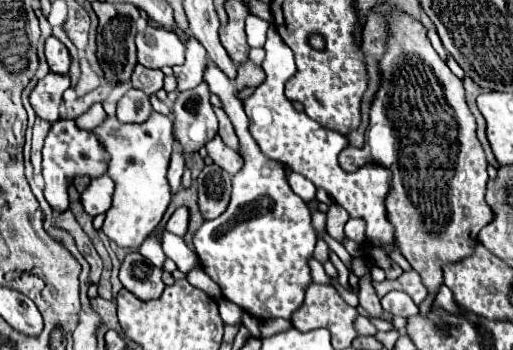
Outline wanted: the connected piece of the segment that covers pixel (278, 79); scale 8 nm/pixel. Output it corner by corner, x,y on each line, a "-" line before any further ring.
274,28
268,30
264,50
266,58
262,62
262,70
266,72
266,80
254,90
248,102
244,100
252,138
256,140
264,156
288,164
294,172
308,178
316,188
326,190
336,204
346,208
352,218
366,220
366,240
362,244
366,252
372,254
374,248
380,248
388,254
388,246
396,244
394,226
390,224
386,214
386,194
390,194
390,170
380,164
364,164
356,172
346,172
338,162
338,154
350,146
348,138
320,126
304,112
296,112
290,100
284,96
284,82
294,76
296,64
292,50
282,42

